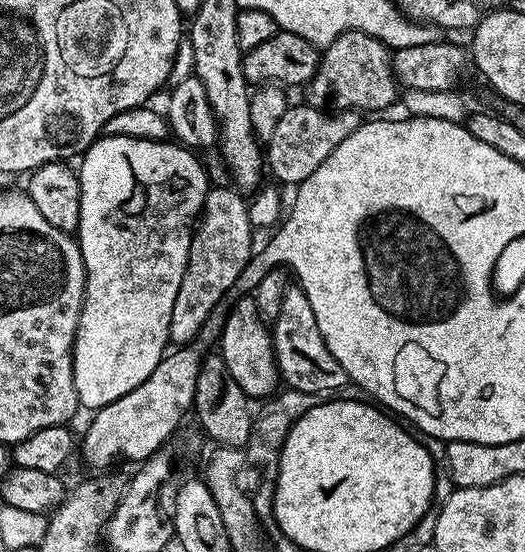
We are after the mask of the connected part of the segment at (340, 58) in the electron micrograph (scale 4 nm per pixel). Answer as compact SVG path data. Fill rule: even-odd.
M342 32L332 44L322 49L319 58L319 69L315 71L315 77L306 85L306 103L312 108L326 109L330 106L335 110L358 110L360 113L379 114L382 108L387 108L391 103L398 101L401 96L401 88L395 79L395 65L393 63L392 49L383 41L373 38L364 32Z

